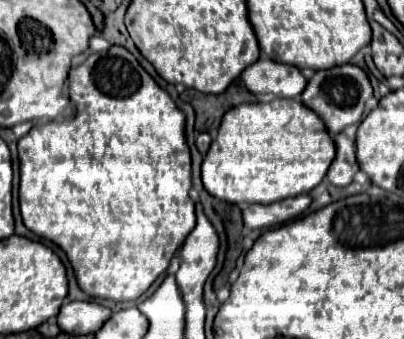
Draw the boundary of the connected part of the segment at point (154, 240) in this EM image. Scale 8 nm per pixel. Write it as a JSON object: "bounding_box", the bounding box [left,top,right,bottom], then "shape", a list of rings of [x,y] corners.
{"bounding_box":[19,45,195,301],"shape":[[[111,45],[107,51],[91,53],[83,63],[79,63],[75,69],[69,71],[69,99],[75,105],[75,115],[73,119],[67,121],[49,121],[43,125],[35,125],[25,137],[19,139],[19,173],[21,173],[21,183],[19,183],[19,209],[21,217],[27,229],[33,233],[51,239],[57,243],[69,257],[77,285],[81,291],[85,291],[91,297],[101,297],[101,299],[111,299],[111,301],[135,301],[141,297],[151,283],[165,273],[169,267],[171,257],[175,251],[181,247],[185,237],[191,233],[195,227],[195,205],[189,197],[191,189],[191,155],[189,147],[185,143],[185,115],[177,109],[173,99],[169,97],[167,91],[163,91],[151,75],[139,65],[139,61],[121,45]]]}

